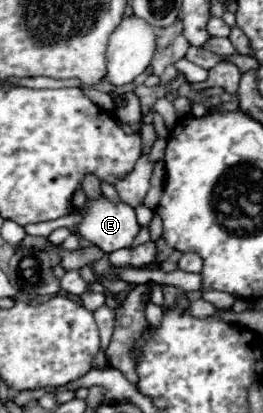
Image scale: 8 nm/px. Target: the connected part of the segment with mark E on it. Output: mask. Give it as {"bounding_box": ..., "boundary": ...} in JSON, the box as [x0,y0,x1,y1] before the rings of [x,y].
{"bounding_box":[71,187,139,253],"boundary":[[[83,187],[77,189],[77,193],[73,193],[71,199],[71,213],[81,213],[81,223],[77,225],[75,233],[85,237],[87,241],[91,241],[93,245],[101,247],[105,253],[117,251],[121,247],[129,247],[129,243],[135,239],[135,235],[139,233],[139,223],[135,219],[135,211],[133,207],[129,207],[127,203],[113,203],[107,197],[99,197],[99,199],[89,199],[83,191]]]}

